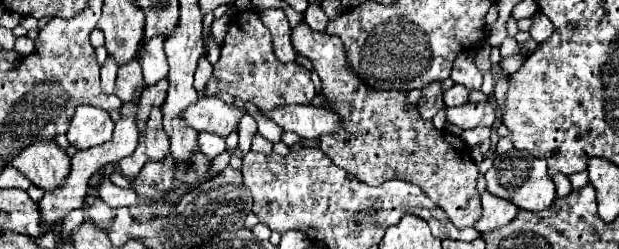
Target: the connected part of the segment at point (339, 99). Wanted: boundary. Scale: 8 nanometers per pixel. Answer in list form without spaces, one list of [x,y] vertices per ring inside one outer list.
[[[302,20],[292,28],[290,40],[298,54],[312,60],[314,70],[322,80],[322,94],[330,100],[326,108],[336,110],[344,120],[344,132],[320,138],[320,150],[330,156],[336,166],[370,186],[378,186],[386,180],[408,180],[410,184],[420,186],[458,228],[474,226],[476,220],[480,220],[482,206],[476,190],[478,168],[472,162],[470,148],[460,136],[448,130],[436,130],[432,122],[424,122],[418,116],[416,106],[406,104],[406,94],[366,88],[358,76],[348,72],[344,46],[338,36],[314,32],[306,20]]]

